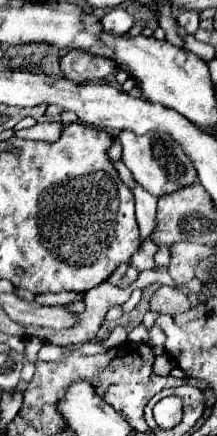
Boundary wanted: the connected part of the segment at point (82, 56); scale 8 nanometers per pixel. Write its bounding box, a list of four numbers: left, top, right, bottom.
[60,51,116,83]

